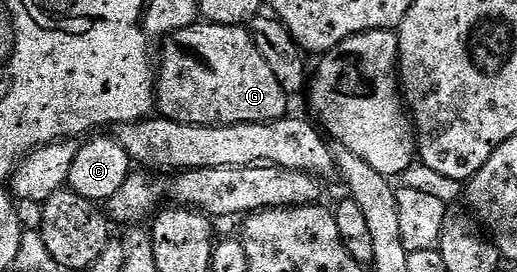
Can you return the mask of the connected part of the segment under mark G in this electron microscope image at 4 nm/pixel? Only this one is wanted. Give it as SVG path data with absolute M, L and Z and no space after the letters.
M194 21L190 26L175 31L161 47L162 59L160 55L156 63L156 107L165 118L211 125L273 123L276 119L287 118L288 96L245 26Z

